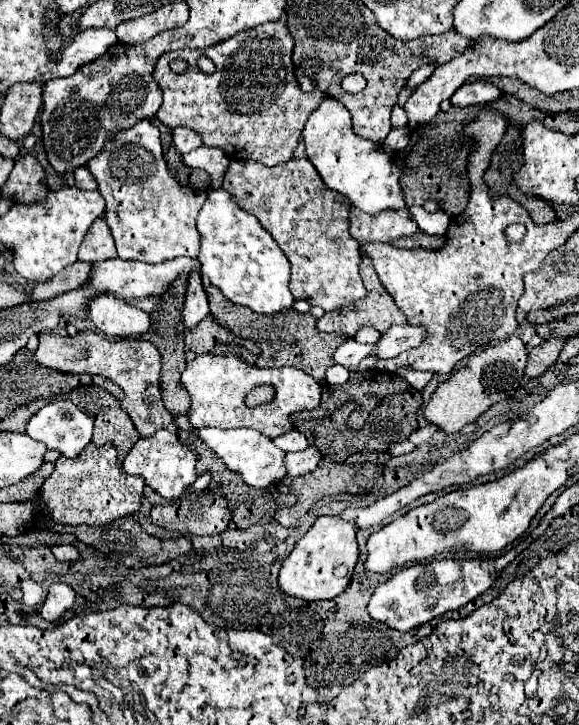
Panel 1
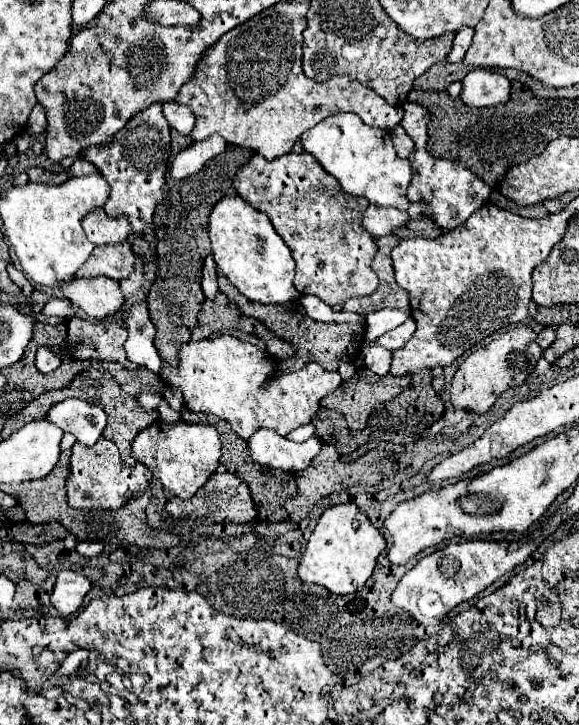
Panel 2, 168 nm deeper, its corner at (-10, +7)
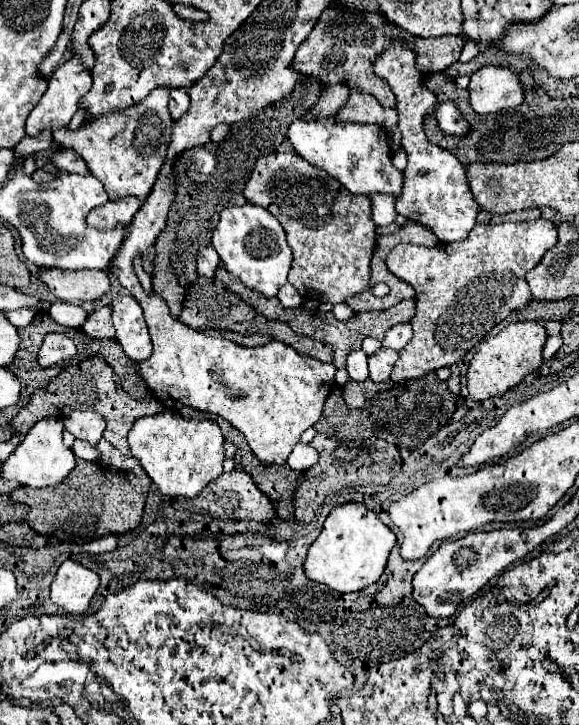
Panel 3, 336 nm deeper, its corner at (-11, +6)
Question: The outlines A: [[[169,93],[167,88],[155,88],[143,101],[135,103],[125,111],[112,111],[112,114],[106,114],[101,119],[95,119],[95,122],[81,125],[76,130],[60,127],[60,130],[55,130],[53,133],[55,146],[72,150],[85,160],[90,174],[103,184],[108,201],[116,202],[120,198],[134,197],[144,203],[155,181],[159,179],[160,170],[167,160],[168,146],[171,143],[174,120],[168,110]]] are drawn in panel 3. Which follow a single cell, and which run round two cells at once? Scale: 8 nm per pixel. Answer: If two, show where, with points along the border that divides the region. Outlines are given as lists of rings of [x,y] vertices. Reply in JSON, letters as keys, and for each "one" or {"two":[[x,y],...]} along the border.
{"A":"one"}

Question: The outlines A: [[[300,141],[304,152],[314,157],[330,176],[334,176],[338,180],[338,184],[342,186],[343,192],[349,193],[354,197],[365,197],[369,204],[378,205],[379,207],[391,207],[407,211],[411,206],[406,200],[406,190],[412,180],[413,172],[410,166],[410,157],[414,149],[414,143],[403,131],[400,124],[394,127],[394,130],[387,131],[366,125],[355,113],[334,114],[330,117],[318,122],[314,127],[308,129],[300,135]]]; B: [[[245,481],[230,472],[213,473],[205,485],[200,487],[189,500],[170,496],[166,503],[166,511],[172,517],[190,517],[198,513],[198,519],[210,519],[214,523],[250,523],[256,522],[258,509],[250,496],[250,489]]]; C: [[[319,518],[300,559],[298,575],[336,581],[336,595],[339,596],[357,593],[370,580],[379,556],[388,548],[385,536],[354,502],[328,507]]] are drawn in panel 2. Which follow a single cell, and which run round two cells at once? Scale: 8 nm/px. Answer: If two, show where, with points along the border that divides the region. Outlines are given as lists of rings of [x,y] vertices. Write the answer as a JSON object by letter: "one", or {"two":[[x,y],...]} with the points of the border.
{"A":{"two":[[391,132],[394,150],[406,159]]},"B":"one","C":"one"}

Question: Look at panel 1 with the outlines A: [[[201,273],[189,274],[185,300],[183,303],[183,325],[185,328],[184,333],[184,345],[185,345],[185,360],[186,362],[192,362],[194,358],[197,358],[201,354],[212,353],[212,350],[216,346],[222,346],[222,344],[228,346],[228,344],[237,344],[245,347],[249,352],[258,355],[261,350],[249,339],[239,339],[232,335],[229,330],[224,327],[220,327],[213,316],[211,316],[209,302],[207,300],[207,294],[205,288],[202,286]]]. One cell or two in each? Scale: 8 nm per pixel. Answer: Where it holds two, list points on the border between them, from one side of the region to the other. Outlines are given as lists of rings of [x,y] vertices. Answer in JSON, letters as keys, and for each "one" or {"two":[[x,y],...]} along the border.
{"A":{"two":[[210,315],[208,314],[194,327],[185,330]]}}

